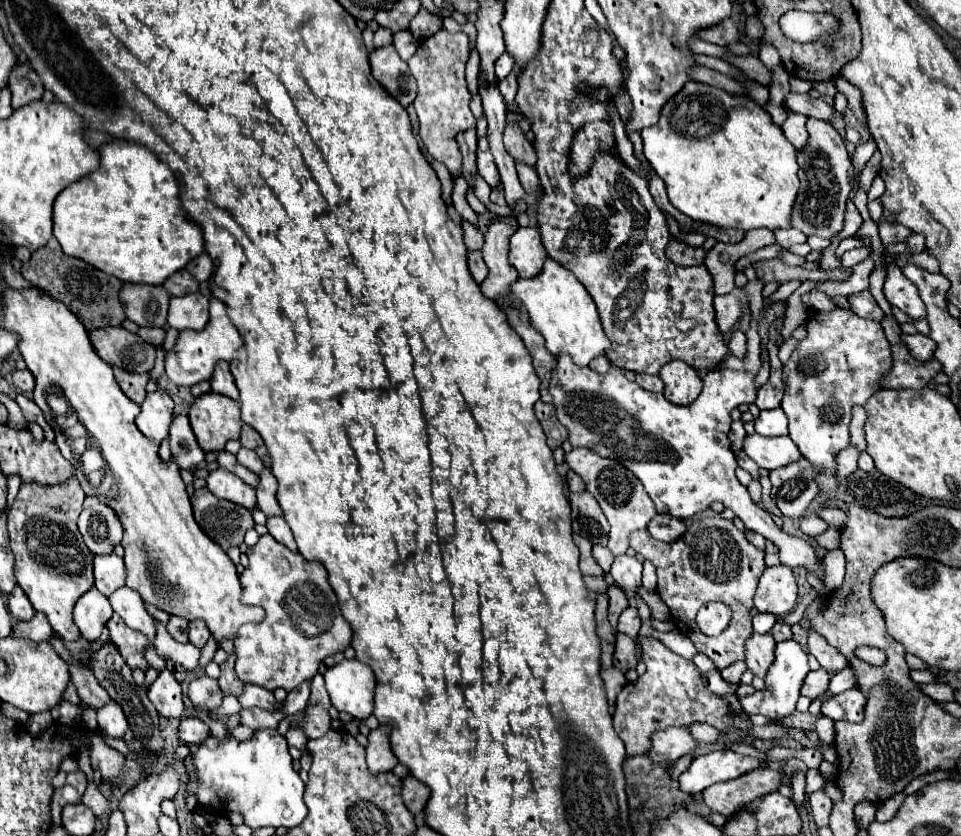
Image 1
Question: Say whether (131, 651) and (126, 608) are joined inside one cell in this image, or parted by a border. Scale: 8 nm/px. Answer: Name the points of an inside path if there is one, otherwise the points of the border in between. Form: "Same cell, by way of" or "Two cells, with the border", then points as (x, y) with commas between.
Two cells, with the border (113, 613), (120, 616), (132, 630), (137, 630), (144, 634), (149, 644)

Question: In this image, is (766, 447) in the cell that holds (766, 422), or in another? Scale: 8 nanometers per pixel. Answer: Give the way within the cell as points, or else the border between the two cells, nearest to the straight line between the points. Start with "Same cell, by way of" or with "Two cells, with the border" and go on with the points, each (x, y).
Two cells, with the border (755, 433), (767, 437), (789, 435)

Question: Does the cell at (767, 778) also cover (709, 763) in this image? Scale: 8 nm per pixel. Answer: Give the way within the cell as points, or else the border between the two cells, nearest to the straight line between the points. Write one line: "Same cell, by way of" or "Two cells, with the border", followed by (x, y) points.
Two cells, with the border (712, 784), (734, 780), (734, 778), (739, 778), (748, 772), (752, 772), (752, 770), (758, 770), (758, 768), (764, 765)

